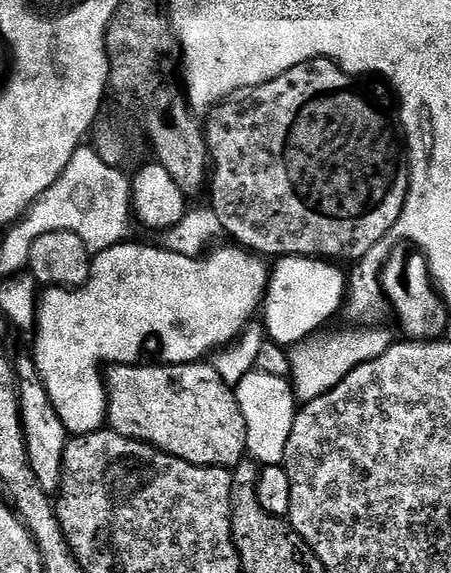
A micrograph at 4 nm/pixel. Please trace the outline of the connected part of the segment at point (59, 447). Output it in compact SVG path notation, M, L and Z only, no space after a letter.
M29 355L17 357L16 371L18 397L22 403L22 428L26 432L26 449L32 474L36 474L40 490L54 494L62 485L62 467L68 433L64 422L60 422L60 414L56 414L56 406L52 406L52 398L48 398L48 390L42 384L38 367L34 365L33 359Z

